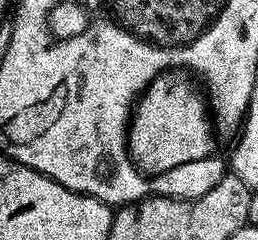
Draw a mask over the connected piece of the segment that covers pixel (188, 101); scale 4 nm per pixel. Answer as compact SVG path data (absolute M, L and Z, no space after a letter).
M175 71L163 73L149 84L134 106L129 124L129 156L144 174L163 173L214 152L215 127L206 98L188 79Z

